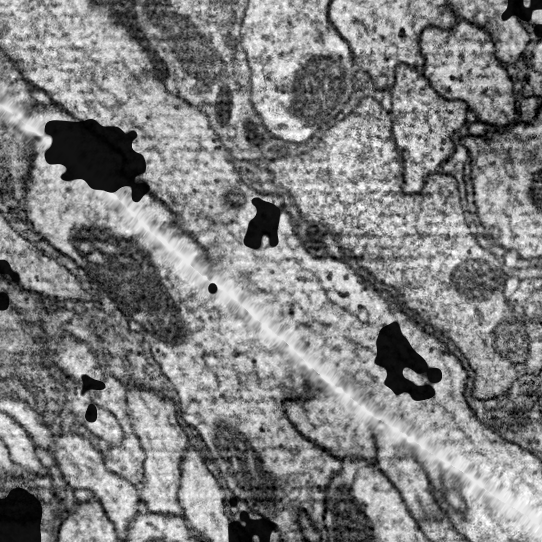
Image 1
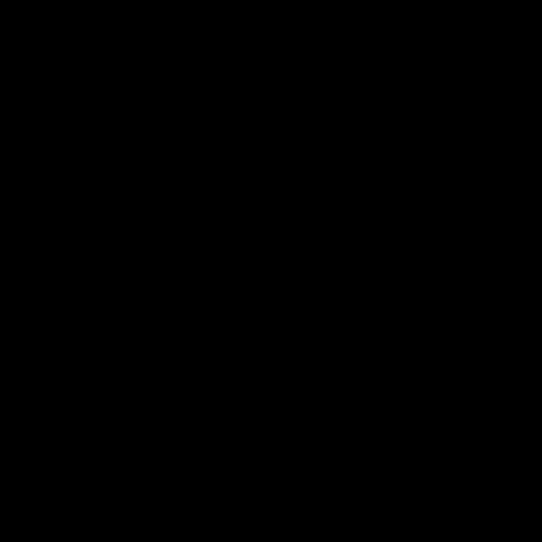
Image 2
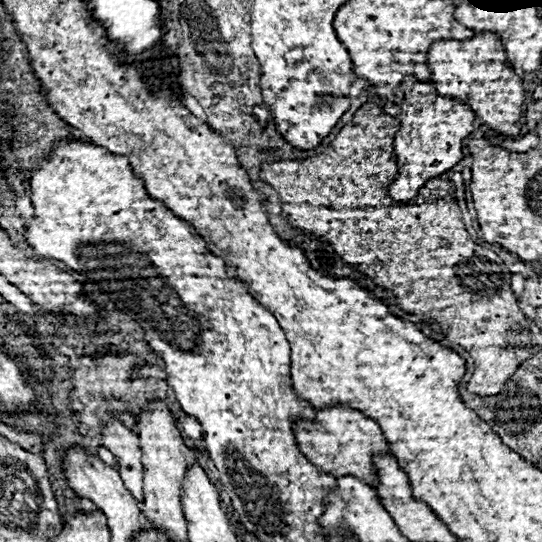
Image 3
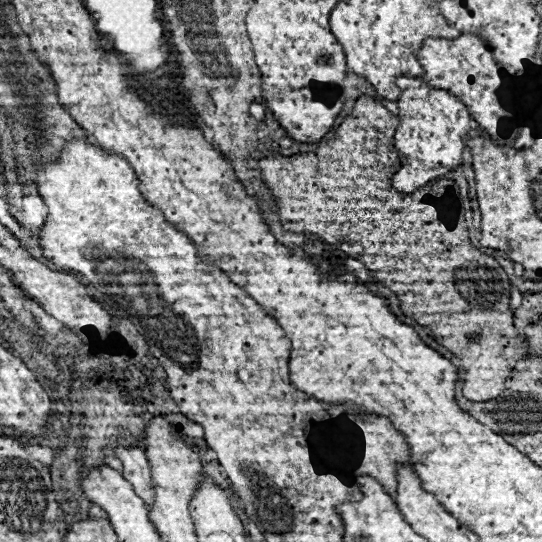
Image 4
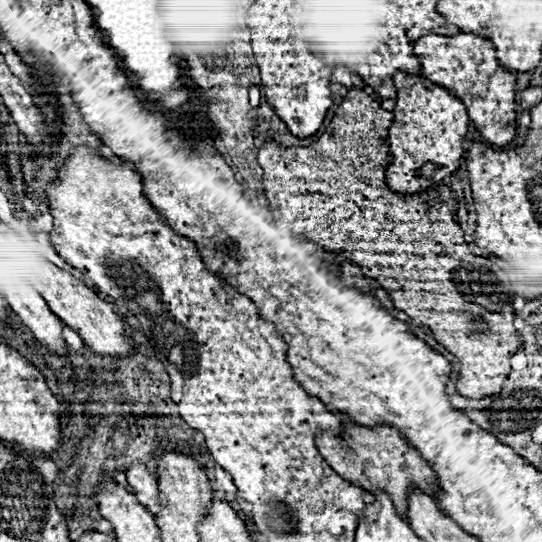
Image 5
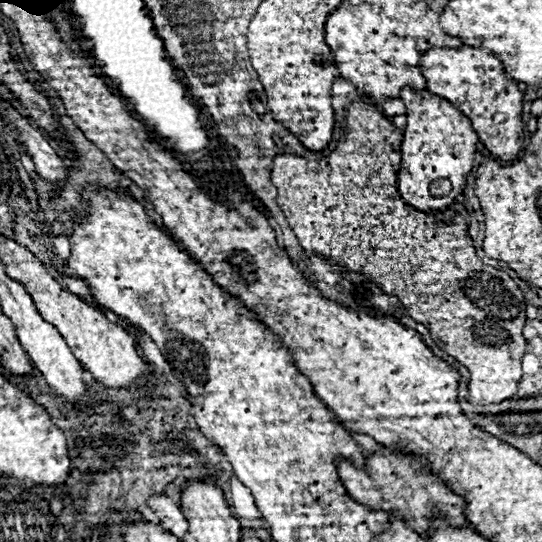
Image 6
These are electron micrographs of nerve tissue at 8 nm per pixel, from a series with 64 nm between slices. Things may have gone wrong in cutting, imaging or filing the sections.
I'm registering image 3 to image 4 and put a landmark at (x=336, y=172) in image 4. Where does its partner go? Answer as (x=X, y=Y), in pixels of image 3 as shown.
(x=332, y=179)

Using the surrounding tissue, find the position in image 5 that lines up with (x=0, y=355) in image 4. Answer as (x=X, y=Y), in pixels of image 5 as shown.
(x=12, y=355)

